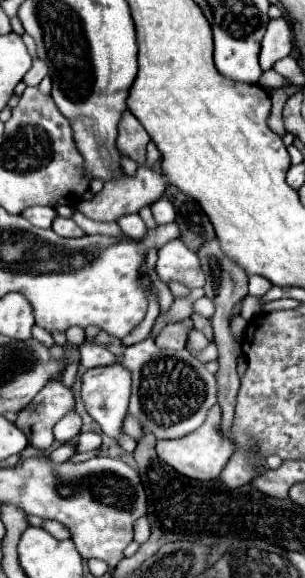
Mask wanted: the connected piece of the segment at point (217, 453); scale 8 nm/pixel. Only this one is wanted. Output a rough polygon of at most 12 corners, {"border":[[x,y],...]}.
{"border":[[214,405],[200,429],[156,441],[158,457],[196,481],[218,479],[234,445]]}

